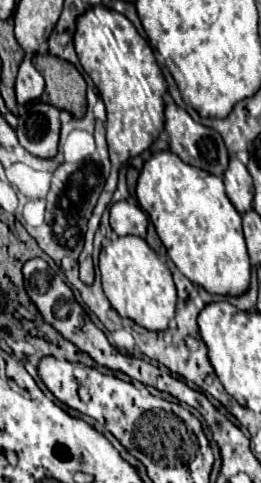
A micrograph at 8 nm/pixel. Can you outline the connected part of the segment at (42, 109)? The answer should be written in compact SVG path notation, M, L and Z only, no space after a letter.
M32 103L26 113L18 117L16 135L20 145L36 157L52 159L58 153L60 139L60 111L48 103Z

